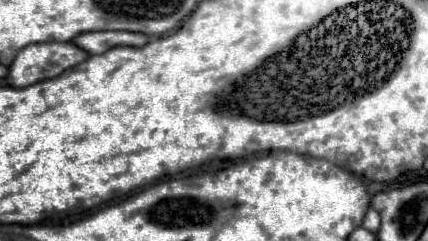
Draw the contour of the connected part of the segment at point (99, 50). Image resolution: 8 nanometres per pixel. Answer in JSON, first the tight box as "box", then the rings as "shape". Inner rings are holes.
{"box":[73,32,151,54],"shape":[[[87,32],[73,38],[73,42],[83,50],[87,50],[89,54],[103,54],[115,46],[141,48],[149,40],[151,40],[149,36],[137,34],[137,32]]]}

